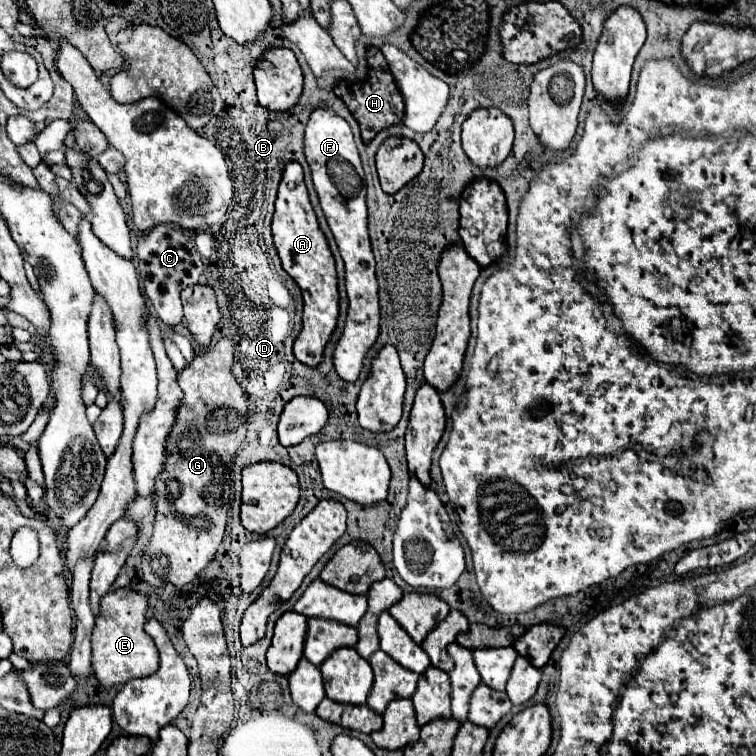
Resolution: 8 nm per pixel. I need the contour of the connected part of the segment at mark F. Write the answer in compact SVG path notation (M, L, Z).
M316 109L310 115L304 135L304 153L312 169L314 189L320 197L326 221L338 243L340 255L346 263L346 291L348 291L348 319L344 333L334 351L336 373L344 381L356 381L368 349L380 335L380 305L376 283L376 261L368 235L368 211L366 211L366 185L360 155L350 131L350 125L328 109Z

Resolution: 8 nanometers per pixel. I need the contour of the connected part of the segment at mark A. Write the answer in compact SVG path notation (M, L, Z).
M288 163L282 173L276 211L272 217L272 235L284 271L300 285L304 297L304 325L298 339L294 341L294 355L300 363L308 367L318 367L324 355L324 347L338 323L340 297L334 257L322 229L318 227L318 219L304 185L302 167L298 163Z

